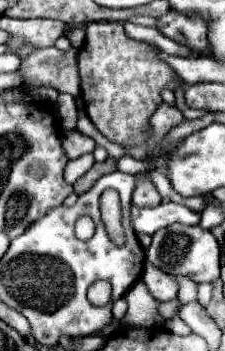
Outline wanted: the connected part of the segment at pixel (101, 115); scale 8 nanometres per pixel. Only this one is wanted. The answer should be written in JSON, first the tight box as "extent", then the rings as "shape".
{"extent":[78,22,182,144],"shape":[[[94,22],[86,26],[86,42],[78,52],[78,68],[84,110],[98,132],[116,144],[140,144],[146,136],[150,112],[162,104],[160,90],[174,90],[182,84],[178,74],[158,60],[154,48],[128,38],[120,22]]]}

